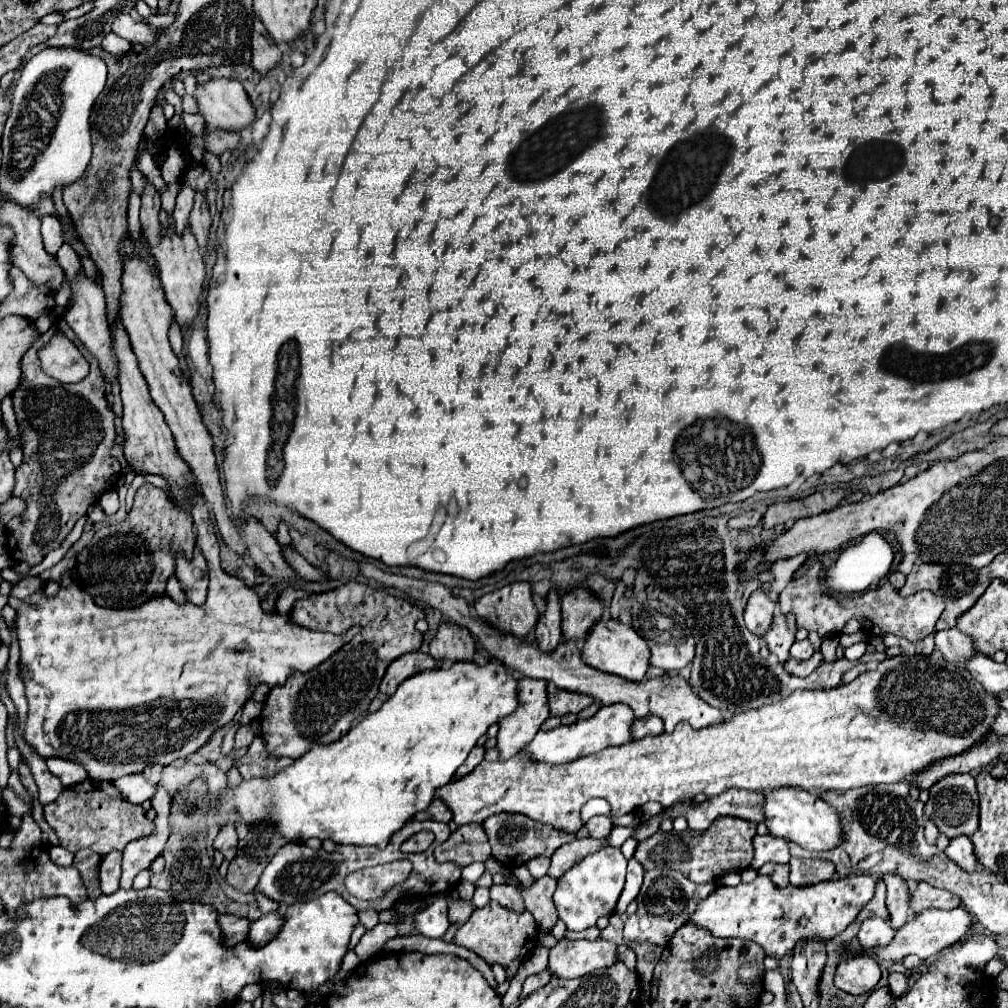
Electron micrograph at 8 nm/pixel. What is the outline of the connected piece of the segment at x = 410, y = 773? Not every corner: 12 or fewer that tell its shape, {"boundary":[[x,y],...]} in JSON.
{"boundary":[[495,660],[375,714],[221,800],[221,826],[385,846],[517,710]]}

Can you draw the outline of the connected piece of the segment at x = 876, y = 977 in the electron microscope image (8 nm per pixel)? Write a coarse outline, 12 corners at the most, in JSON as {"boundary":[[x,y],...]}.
{"boundary":[[847,956],[835,986],[849,994],[871,992],[881,980],[871,956]]}

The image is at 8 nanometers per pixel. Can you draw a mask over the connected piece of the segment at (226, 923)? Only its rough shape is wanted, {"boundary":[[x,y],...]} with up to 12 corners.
{"boundary":[[221,914],[225,944],[233,946],[249,936],[251,922],[235,914]]}

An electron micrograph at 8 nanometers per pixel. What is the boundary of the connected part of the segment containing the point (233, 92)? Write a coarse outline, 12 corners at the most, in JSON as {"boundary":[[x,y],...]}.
{"boundary":[[213,78],[195,98],[207,128],[239,132],[255,108],[237,80]]}

